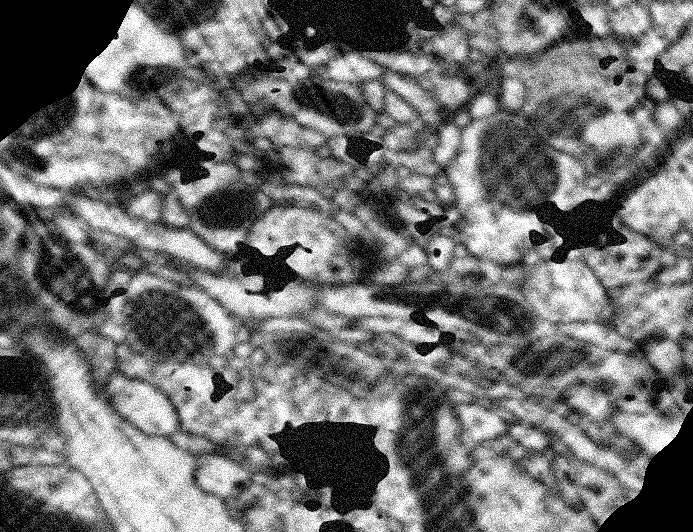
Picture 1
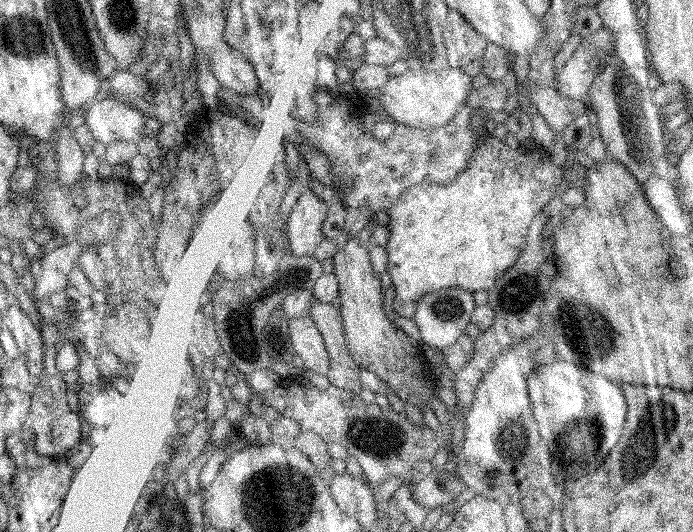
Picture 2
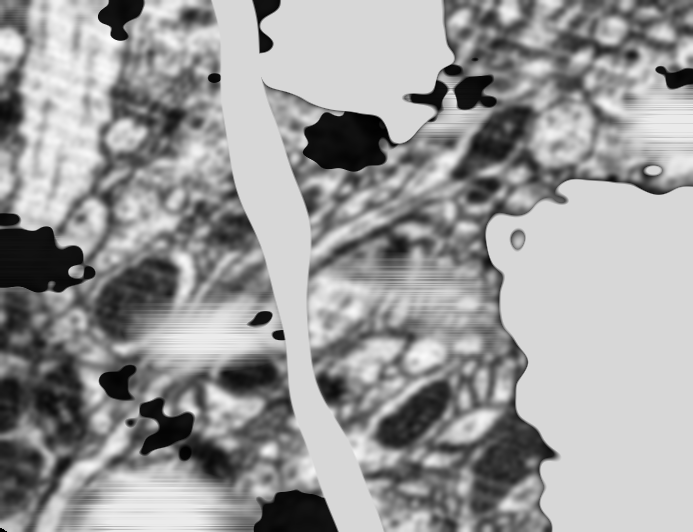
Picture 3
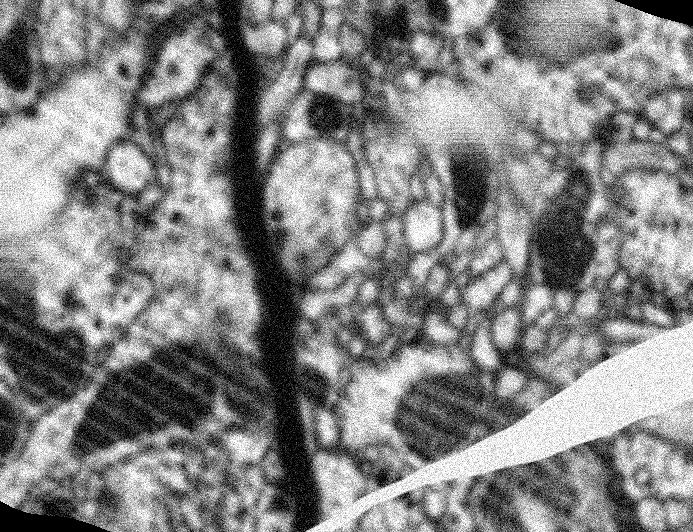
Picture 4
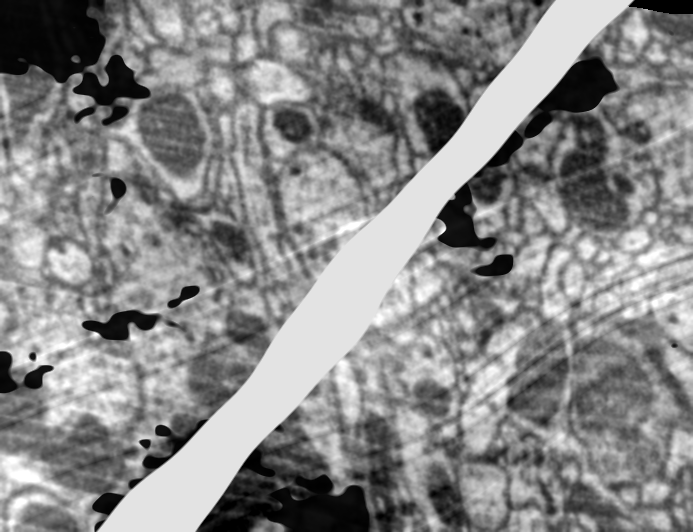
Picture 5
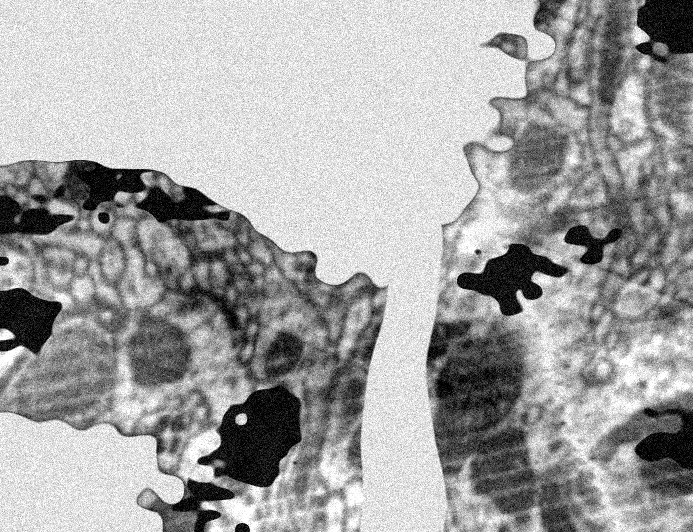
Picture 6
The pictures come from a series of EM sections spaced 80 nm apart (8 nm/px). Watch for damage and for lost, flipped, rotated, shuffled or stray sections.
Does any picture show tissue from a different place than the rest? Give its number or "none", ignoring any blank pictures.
2

